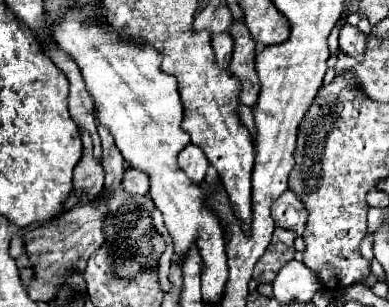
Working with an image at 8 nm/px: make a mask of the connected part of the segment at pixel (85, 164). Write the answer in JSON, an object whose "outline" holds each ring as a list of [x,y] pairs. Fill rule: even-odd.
{"outline":[[[81,130],[83,138],[83,156],[73,170],[73,190],[75,194],[85,194],[89,200],[99,196],[103,190],[103,168],[93,158],[93,144],[89,132]]]}

